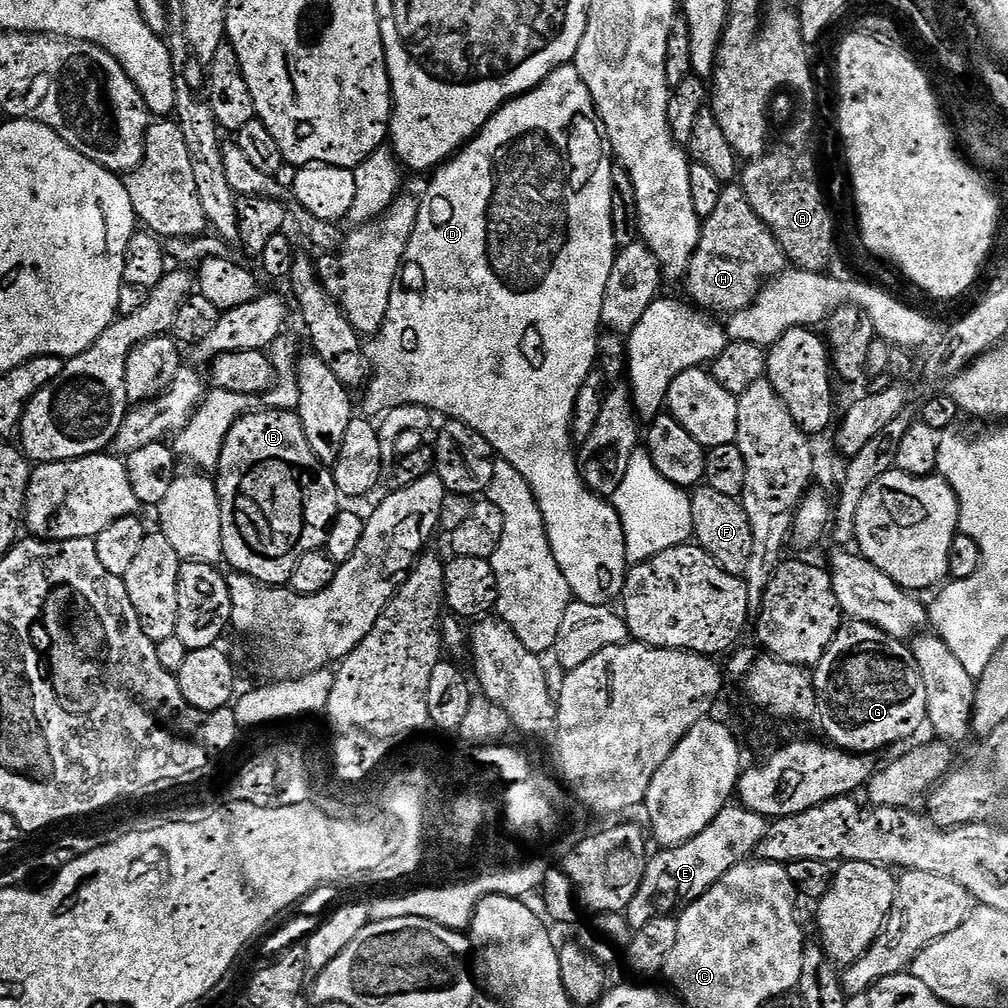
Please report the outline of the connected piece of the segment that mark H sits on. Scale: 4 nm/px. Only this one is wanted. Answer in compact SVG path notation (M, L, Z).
M729 183L722 190L722 198L718 198L714 214L702 221L700 241L689 262L686 285L691 303L712 314L740 312L750 307L765 284L775 280L789 264L774 234L754 214L754 206L750 206L739 183Z

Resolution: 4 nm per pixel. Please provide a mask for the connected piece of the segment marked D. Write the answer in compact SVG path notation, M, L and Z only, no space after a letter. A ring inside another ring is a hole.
M564 63L568 64L554 69L533 92L528 92L509 104L507 101L503 110L497 113L496 120L508 124L508 128L485 127L467 145L463 155L441 164L431 173L432 185L425 190L424 197L421 195L418 200L420 213L404 255L405 262L398 277L398 287L392 293L390 310L384 325L380 327L378 335L367 349L370 375L366 385L368 401L365 402L364 408L369 412L365 412L369 417L376 418L388 409L419 404L436 414L445 412L445 417L461 420L463 424L478 430L478 434L482 434L482 438L490 442L497 457L514 466L532 487L532 493L541 508L554 558L569 582L573 597L587 604L608 606L613 603L611 600L615 596L617 599L623 593L624 578L630 567L624 541L624 527L620 515L616 512L616 505L584 485L584 480L580 477L578 452L574 444L572 448L572 430L574 431L576 403L580 391L587 376L598 364L596 345L598 333L602 328L602 302L606 298L610 270L614 266L618 251L612 225L612 176L608 172L600 173L604 168L604 159L609 159L610 145L600 116L590 98L590 90L586 82L582 82L582 74L578 74L575 63Z

